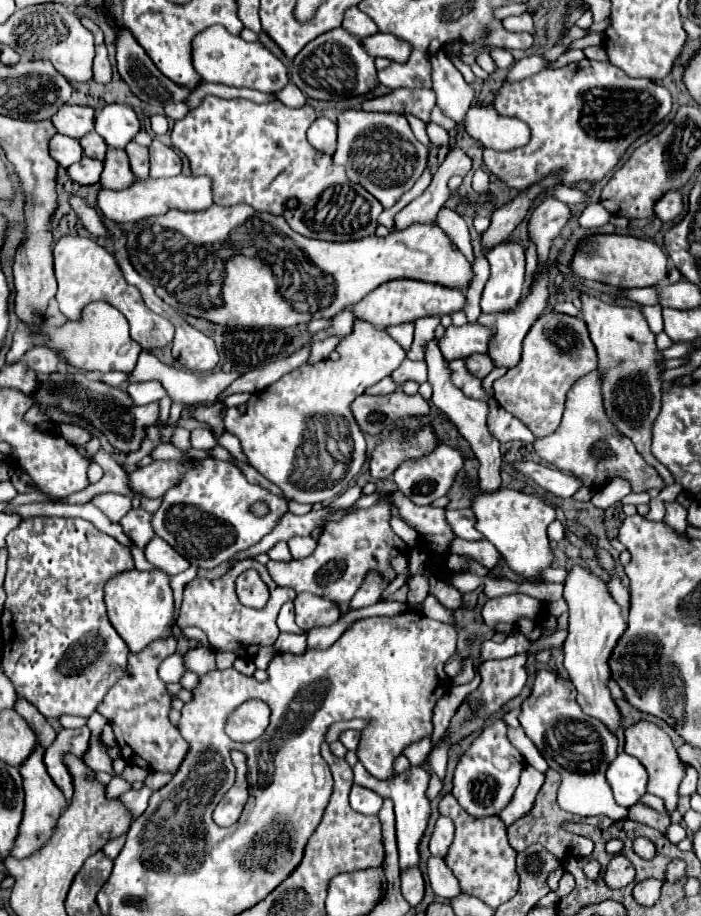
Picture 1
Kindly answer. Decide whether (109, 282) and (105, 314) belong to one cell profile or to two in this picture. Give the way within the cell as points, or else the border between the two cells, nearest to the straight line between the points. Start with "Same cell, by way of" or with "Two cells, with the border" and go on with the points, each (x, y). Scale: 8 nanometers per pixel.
Two cells, with the border (69, 319), (79, 320), (82, 310), (88, 304), (97, 301), (107, 302), (126, 317), (130, 336), (137, 340), (143, 349)

